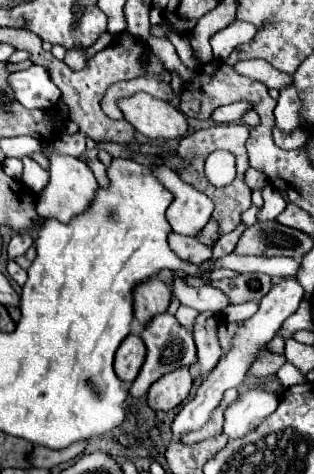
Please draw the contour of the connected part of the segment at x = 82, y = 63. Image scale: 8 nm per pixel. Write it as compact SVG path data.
M76 46L76 48L70 48L66 52L66 58L64 58L66 66L74 71L80 71L88 64L88 58L86 58L86 48L82 46Z

